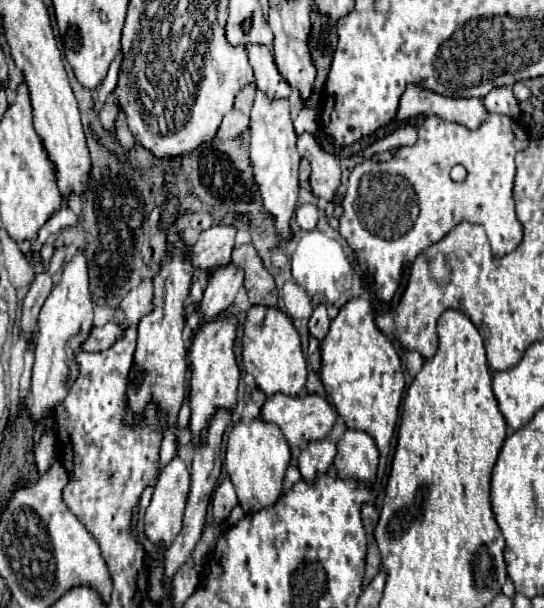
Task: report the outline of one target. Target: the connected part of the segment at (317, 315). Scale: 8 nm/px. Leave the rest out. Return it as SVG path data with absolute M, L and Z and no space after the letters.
M319 304L315 310L313 310L313 316L309 320L309 332L311 336L315 336L317 340L323 340L329 332L329 316L327 316L327 310L325 310L325 304Z

